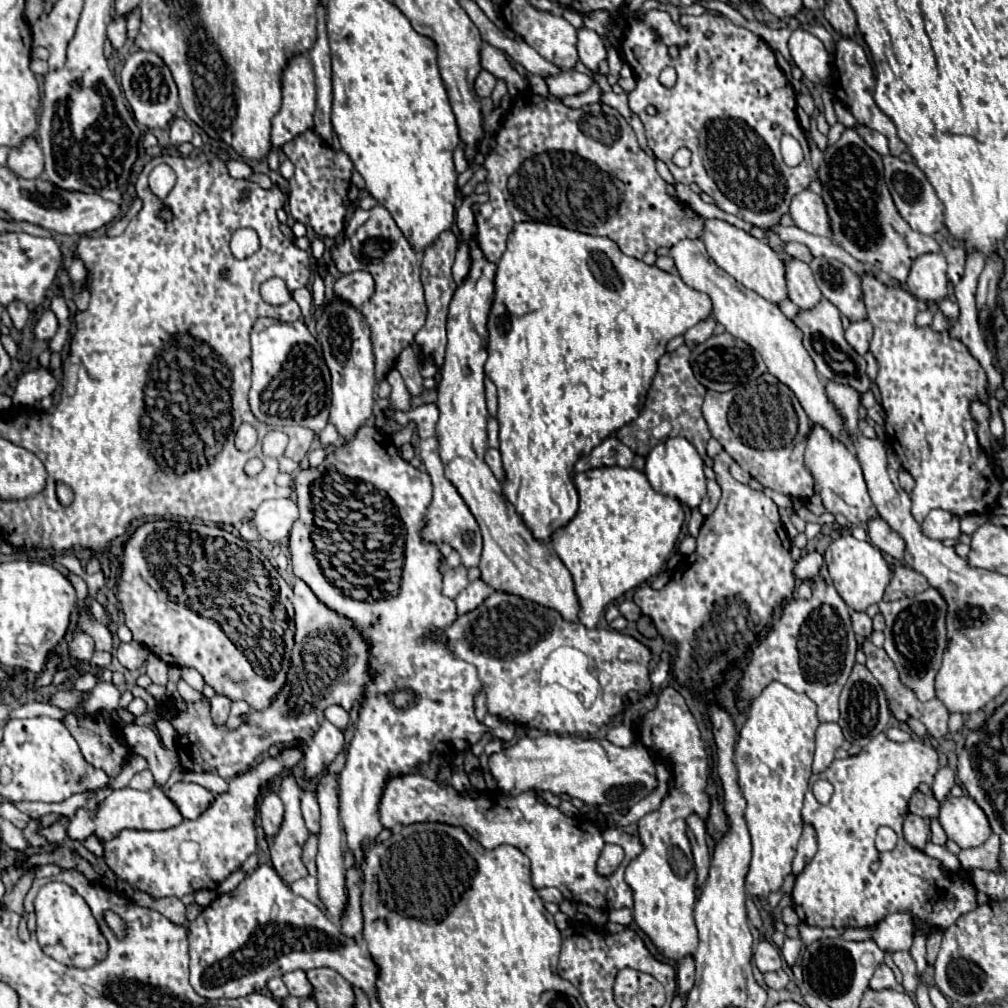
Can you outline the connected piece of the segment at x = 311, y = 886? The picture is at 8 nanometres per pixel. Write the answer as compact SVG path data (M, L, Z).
M297 880L291 884L291 890L303 898L307 898L309 902L317 904L321 910L325 910L323 902L319 900L319 892L317 892L317 880Z

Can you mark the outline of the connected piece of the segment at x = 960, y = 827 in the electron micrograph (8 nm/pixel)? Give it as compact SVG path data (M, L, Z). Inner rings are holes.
M947 796L939 808L939 822L949 840L953 840L959 848L981 846L991 836L987 816L969 796Z

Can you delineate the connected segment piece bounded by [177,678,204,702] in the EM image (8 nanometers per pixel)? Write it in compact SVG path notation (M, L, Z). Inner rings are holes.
M183 678L177 682L177 690L179 690L179 694L185 702L197 702L197 700L202 700L204 697L203 694L199 694L198 691L193 690Z

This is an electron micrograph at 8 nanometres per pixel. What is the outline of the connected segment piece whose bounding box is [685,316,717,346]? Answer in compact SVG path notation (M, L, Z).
M711 316L711 318L705 318L703 322L699 322L699 324L695 324L693 328L689 328L687 332L685 332L685 344L687 346L695 346L695 344L699 344L699 342L705 342L707 338L711 338L713 336L713 330L715 330L715 318Z

